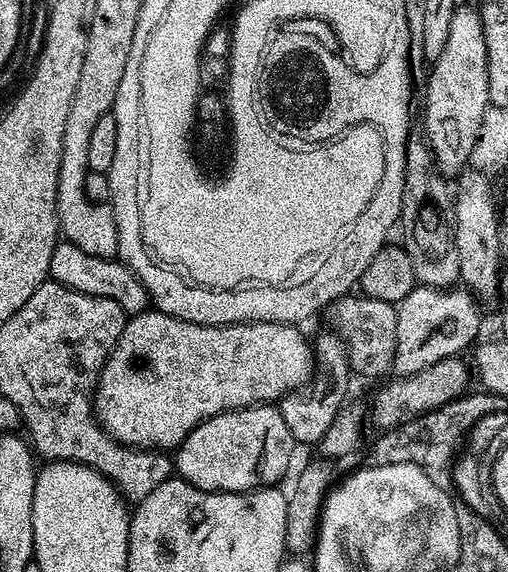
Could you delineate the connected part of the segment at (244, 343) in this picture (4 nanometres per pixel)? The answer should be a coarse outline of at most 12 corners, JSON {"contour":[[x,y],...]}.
{"contour":[[145,310],[96,383],[119,444],[175,450],[204,420],[312,379],[294,324]]}

